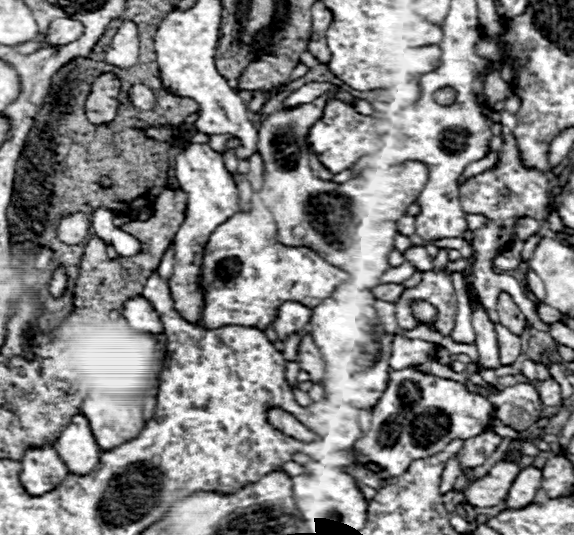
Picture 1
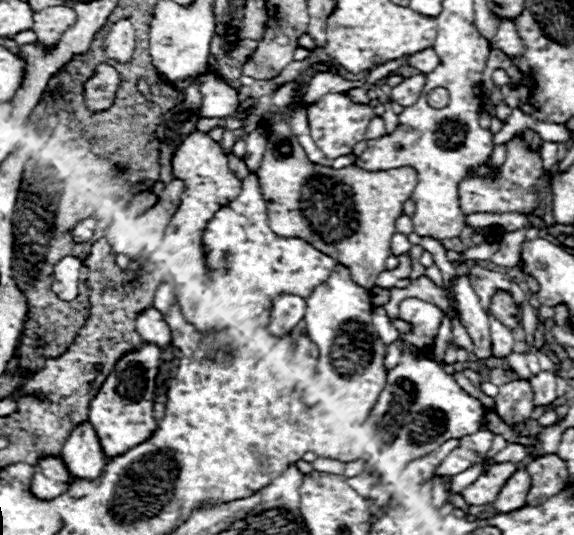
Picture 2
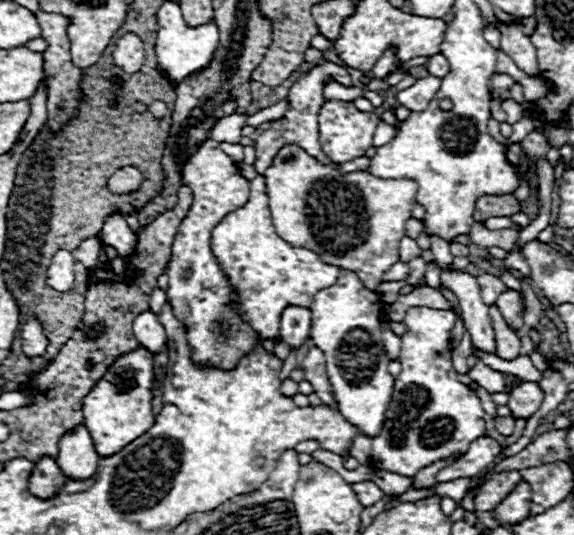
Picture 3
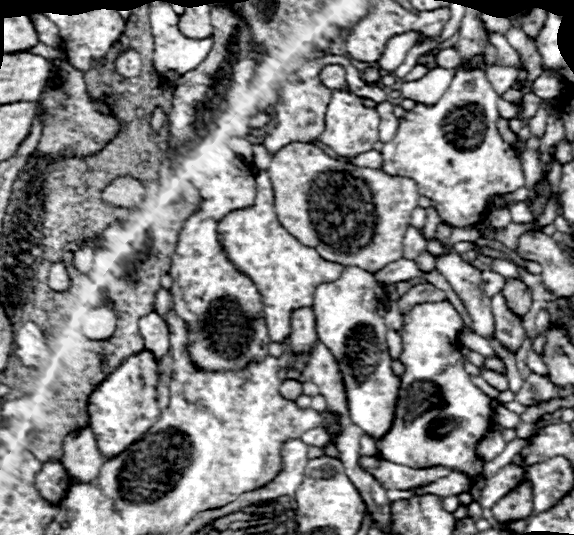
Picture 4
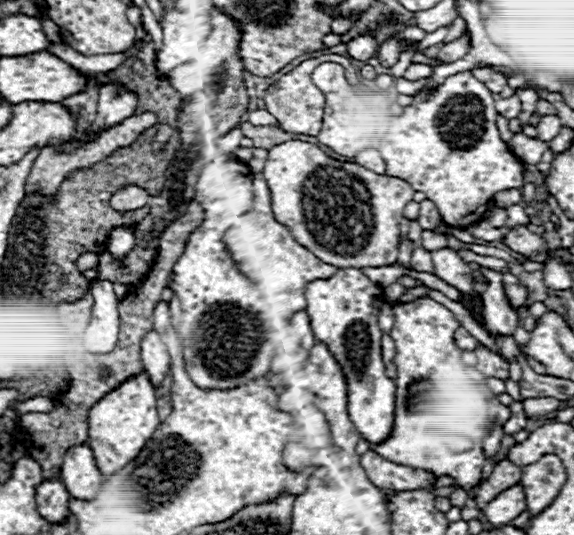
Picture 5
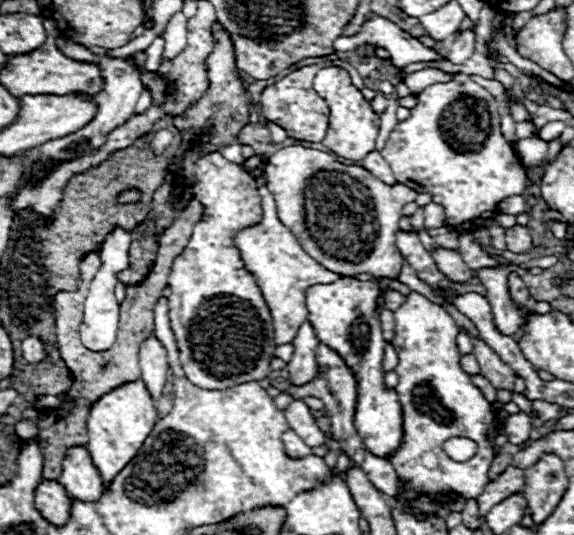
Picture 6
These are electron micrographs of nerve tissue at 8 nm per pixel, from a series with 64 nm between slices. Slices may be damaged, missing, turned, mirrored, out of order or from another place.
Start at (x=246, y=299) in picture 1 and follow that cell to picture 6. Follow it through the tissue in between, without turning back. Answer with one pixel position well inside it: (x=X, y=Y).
(x=285, y=271)

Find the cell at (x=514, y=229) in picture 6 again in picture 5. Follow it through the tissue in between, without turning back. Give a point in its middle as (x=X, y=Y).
(x=519, y=238)

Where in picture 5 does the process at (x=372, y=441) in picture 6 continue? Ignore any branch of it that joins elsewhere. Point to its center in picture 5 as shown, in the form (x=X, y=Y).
(x=344, y=311)

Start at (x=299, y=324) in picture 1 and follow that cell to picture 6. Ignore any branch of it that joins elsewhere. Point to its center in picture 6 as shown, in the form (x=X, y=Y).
(x=303, y=369)

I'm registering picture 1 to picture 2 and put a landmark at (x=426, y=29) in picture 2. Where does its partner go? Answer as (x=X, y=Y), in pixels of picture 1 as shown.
(x=431, y=29)

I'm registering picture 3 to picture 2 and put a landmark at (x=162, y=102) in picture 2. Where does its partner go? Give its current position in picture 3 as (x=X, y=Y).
(x=168, y=108)

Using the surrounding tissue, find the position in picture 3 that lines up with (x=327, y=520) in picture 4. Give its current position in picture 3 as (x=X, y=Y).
(x=323, y=525)

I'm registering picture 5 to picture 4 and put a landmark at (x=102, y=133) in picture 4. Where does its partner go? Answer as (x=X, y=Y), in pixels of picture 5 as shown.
(x=108, y=133)

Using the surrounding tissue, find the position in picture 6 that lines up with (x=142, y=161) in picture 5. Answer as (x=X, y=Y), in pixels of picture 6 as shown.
(x=140, y=156)

